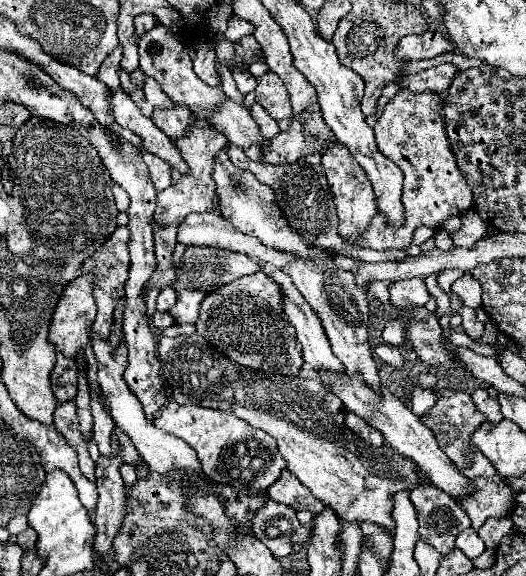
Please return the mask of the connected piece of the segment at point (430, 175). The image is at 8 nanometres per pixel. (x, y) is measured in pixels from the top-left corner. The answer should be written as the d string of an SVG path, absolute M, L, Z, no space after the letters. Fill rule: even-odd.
M407 90L397 92L385 106L381 118L373 126L375 132L375 142L381 154L385 154L389 160L393 160L405 174L403 180L403 206L405 206L405 226L385 226L385 218L377 214L373 218L373 226L369 226L369 234L365 234L365 242L357 242L359 246L373 248L373 250L403 250L413 242L413 232L419 226L429 226L429 228L441 228L441 224L449 216L459 216L465 214L473 206L473 192L465 180L465 174L459 170L455 156L451 152L445 128L443 128L443 118L441 118L441 96L439 94L407 94Z

